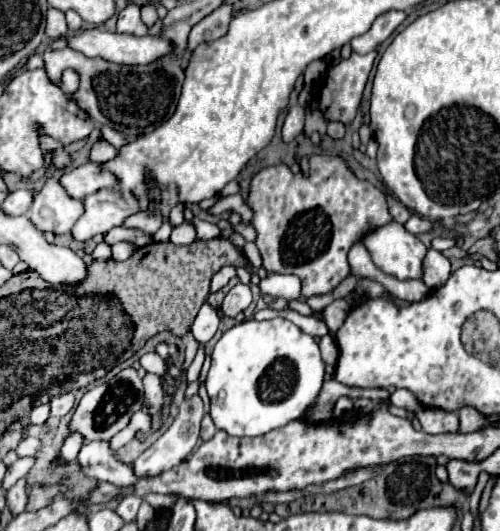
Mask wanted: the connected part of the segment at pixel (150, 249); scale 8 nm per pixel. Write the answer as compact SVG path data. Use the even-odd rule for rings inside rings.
M228 238L194 240L190 246L174 246L172 242L152 242L138 248L128 260L94 260L87 265L87 276L78 285L85 285L86 294L118 296L123 310L134 320L134 334L128 350L113 364L133 356L144 342L160 330L172 330L178 336L190 332L190 326L210 294L210 280L222 266L248 266L242 250Z

